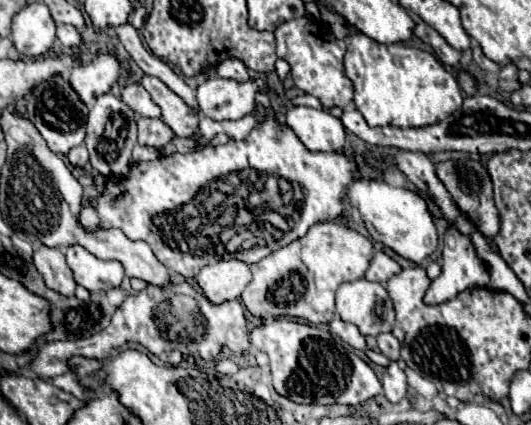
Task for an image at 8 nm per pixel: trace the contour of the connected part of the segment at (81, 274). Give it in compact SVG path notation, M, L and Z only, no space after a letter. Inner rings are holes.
M73 244L65 248L67 254L67 264L71 266L75 274L75 282L89 292L99 292L99 290L111 290L121 286L125 272L123 266L115 260L99 260L91 252L87 252L83 246Z

